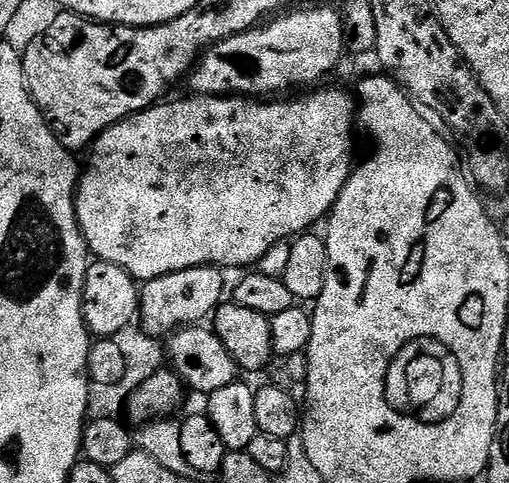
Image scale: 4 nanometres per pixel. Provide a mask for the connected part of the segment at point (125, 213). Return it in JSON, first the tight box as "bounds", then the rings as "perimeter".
{"bounds":[76,88,358,284],"perimeter":[[[316,88],[311,92],[304,92],[299,96],[289,97],[287,100],[257,100],[254,98],[245,98],[243,96],[187,96],[188,98],[182,99],[181,102],[168,102],[169,100],[164,100],[159,104],[149,106],[147,110],[141,110],[138,114],[132,114],[130,117],[122,119],[121,122],[114,124],[106,132],[102,132],[97,136],[96,141],[93,142],[90,147],[90,155],[92,154],[92,170],[85,169],[83,171],[82,184],[76,187],[76,215],[78,216],[78,224],[83,229],[84,239],[90,244],[91,253],[101,262],[118,264],[118,268],[125,270],[129,276],[136,279],[137,283],[143,284],[150,280],[154,280],[158,276],[173,274],[176,270],[198,268],[199,266],[215,266],[217,268],[229,268],[228,266],[248,266],[244,268],[255,267],[257,263],[259,263],[260,258],[266,256],[266,252],[270,252],[275,245],[311,231],[313,227],[315,227],[312,226],[315,222],[323,223],[328,215],[331,214],[334,204],[342,192],[342,188],[348,183],[348,178],[352,175],[354,169],[354,161],[352,162],[352,126],[354,130],[358,122],[358,106],[354,101],[353,95],[349,93],[349,91],[348,95],[344,90],[320,89],[324,88]]]}

